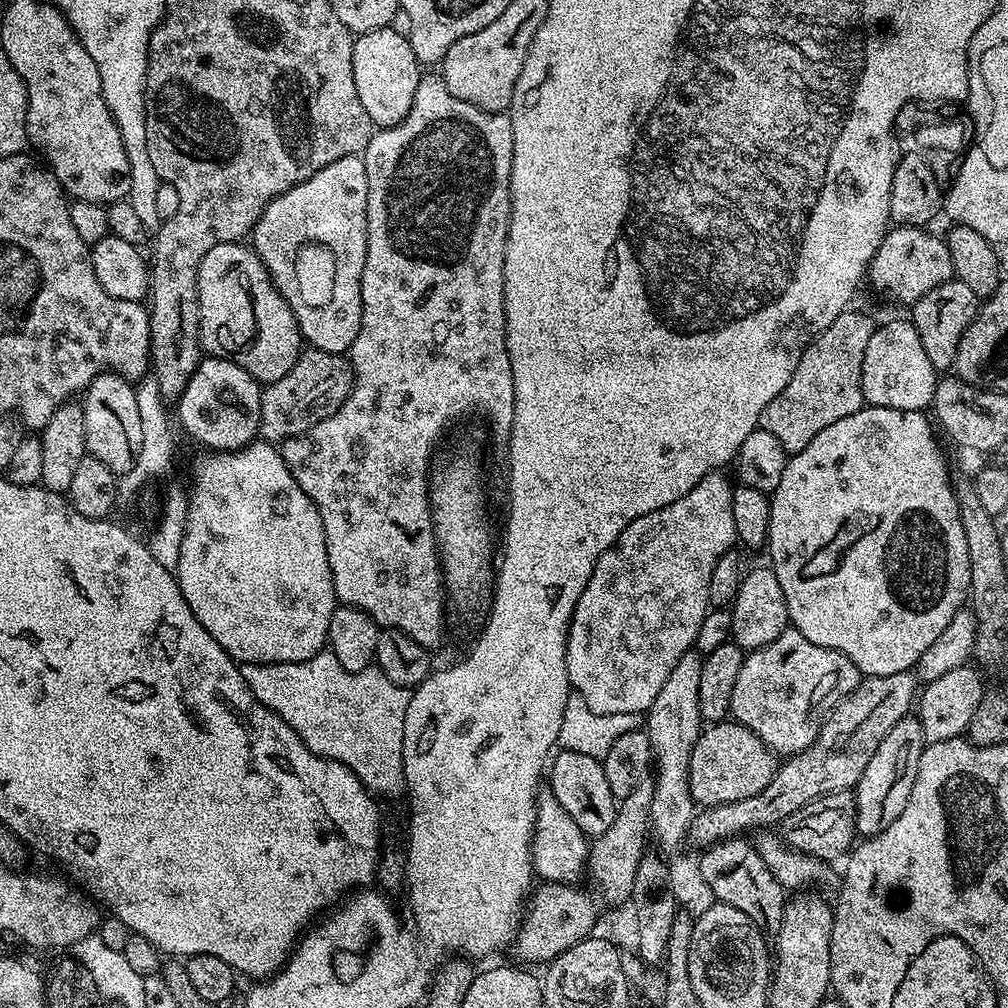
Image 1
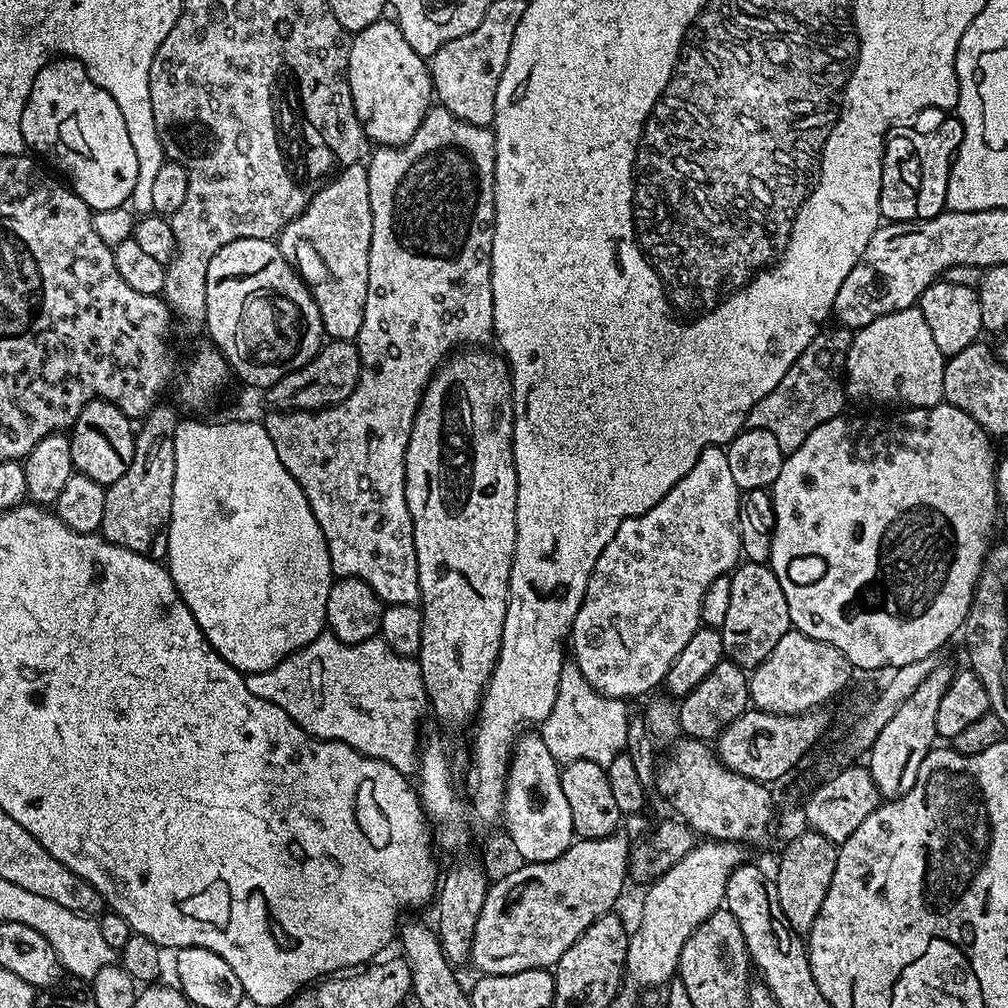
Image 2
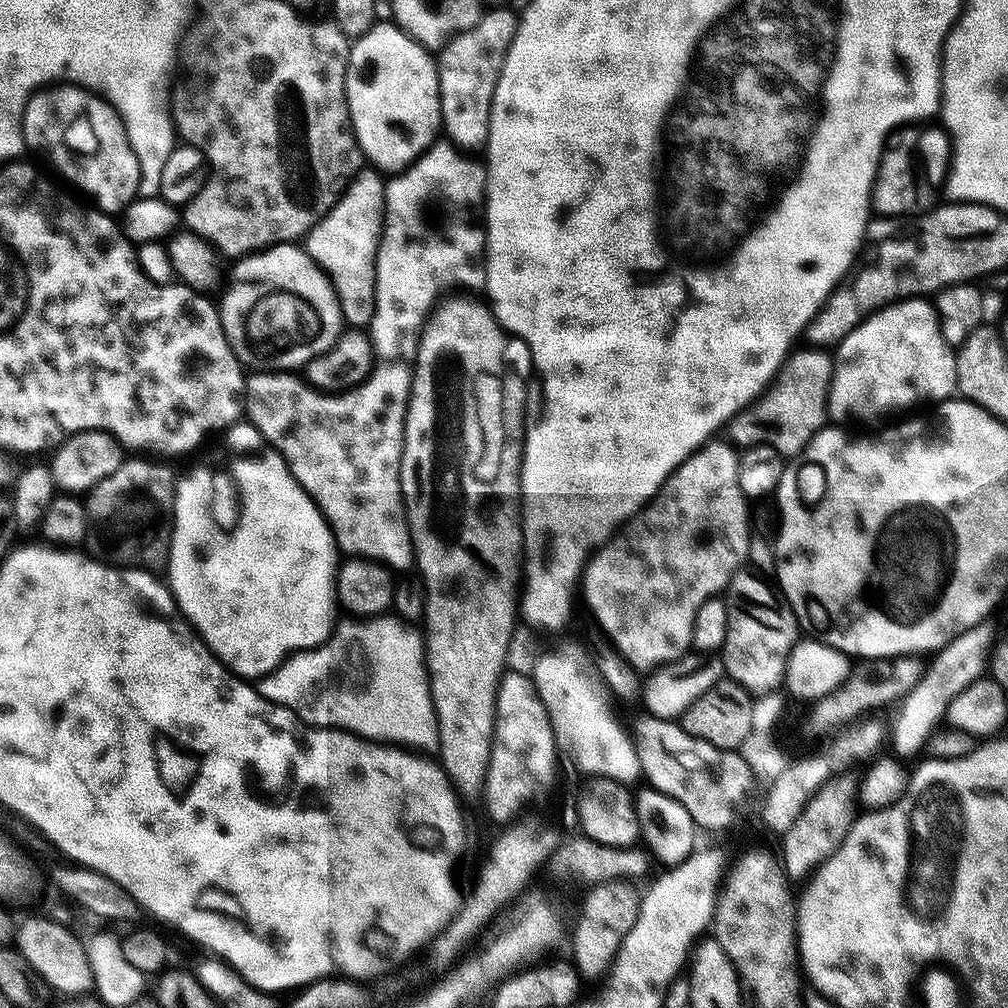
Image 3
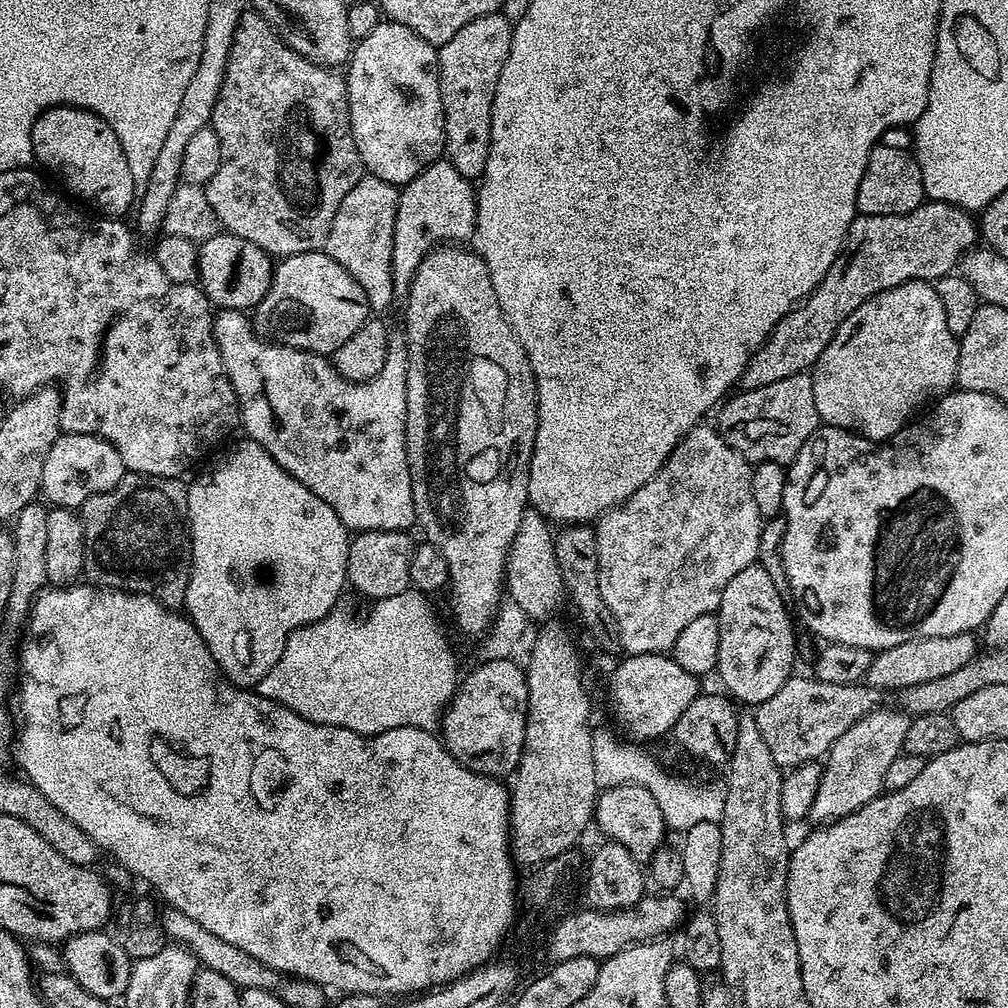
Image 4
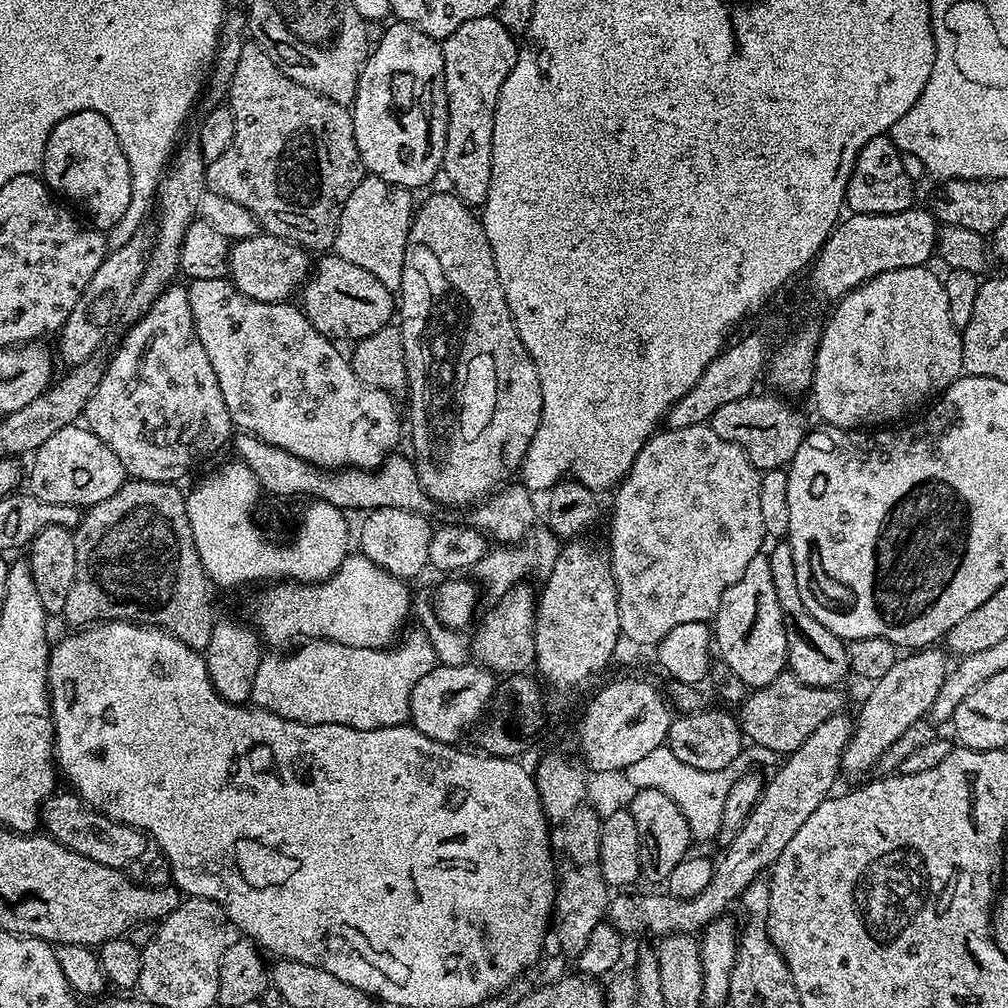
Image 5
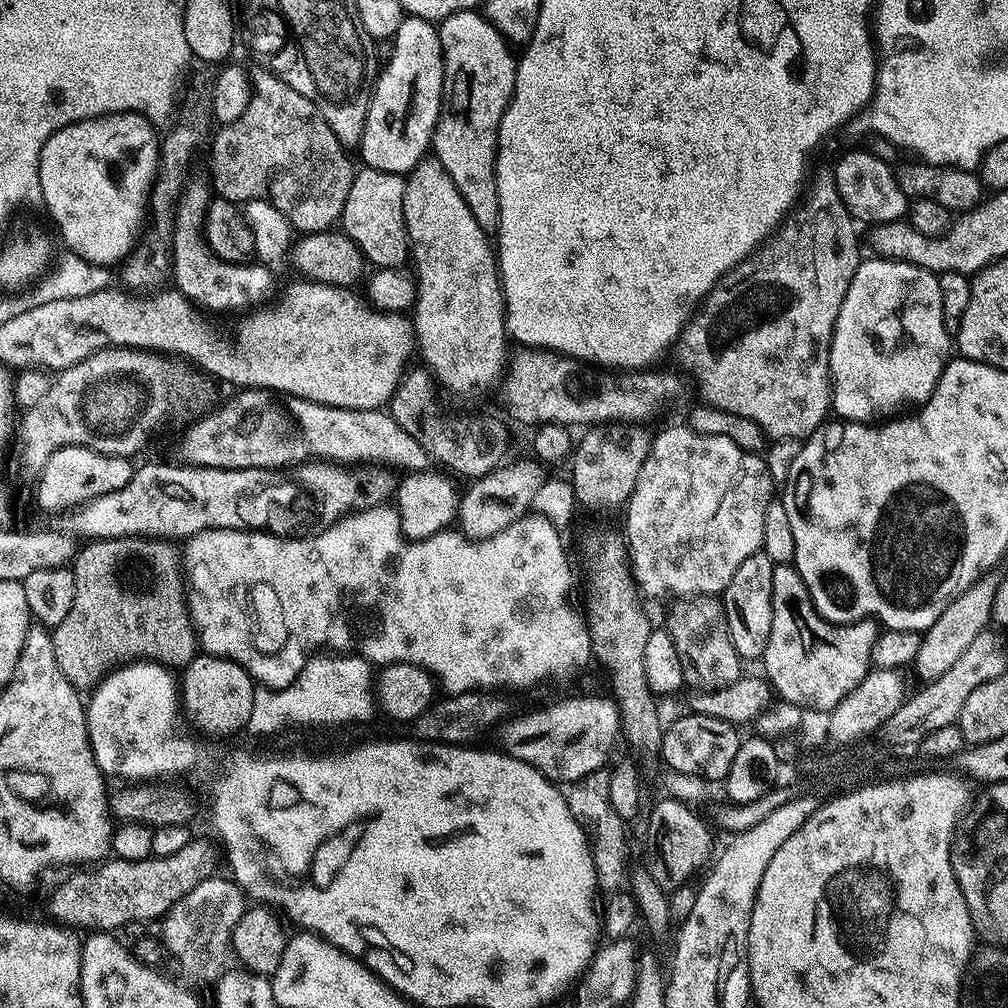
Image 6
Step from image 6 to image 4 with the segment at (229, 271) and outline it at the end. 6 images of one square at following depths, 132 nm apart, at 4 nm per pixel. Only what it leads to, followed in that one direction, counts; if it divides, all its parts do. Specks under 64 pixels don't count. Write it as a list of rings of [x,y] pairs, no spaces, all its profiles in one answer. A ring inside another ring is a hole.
[[[225,308],[215,313],[212,322],[212,336],[216,339],[216,345],[220,351],[220,357],[224,363],[224,372],[228,376],[232,388],[236,391],[236,403],[238,405],[238,420],[248,431],[247,439],[253,444],[260,445],[270,453],[278,463],[284,467],[284,471],[292,475],[295,480],[302,482],[318,499],[326,503],[336,512],[345,528],[353,533],[366,531],[392,531],[403,532],[413,527],[416,519],[416,511],[412,505],[412,483],[408,473],[408,451],[406,450],[406,386],[404,380],[388,376],[379,375],[372,380],[367,380],[365,384],[352,384],[348,380],[343,380],[336,373],[335,368],[323,355],[314,352],[306,352],[302,349],[285,348],[279,342],[269,342],[267,339],[257,335],[253,328],[251,319],[243,311],[235,308]]]

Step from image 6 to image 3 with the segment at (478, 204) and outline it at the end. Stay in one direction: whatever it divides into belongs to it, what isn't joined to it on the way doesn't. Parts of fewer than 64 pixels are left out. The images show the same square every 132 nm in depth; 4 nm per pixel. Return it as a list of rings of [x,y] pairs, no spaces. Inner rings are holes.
[[[497,6],[487,12],[470,30],[459,32],[438,52],[440,74],[440,119],[442,132],[461,150],[483,149],[488,143],[490,110],[494,90],[506,54],[516,37],[518,16],[511,7]]]

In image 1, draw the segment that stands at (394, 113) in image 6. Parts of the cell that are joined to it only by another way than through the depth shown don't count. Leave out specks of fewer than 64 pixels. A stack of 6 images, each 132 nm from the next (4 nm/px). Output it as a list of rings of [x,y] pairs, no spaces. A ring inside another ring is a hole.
[[[393,28],[374,29],[357,35],[354,40],[354,86],[358,86],[358,98],[362,98],[366,114],[380,128],[389,128],[406,118],[422,79],[421,65],[408,44],[407,35]]]

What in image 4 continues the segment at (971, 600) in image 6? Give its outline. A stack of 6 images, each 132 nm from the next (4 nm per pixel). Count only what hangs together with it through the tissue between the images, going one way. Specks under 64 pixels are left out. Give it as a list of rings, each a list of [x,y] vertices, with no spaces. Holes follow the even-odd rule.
[[[881,706],[866,714],[858,722],[854,722],[854,726],[850,726],[850,730],[846,730],[846,734],[838,738],[838,742],[834,742],[834,746],[826,753],[826,759],[822,764],[824,773],[820,779],[818,794],[814,794],[811,819],[820,820],[816,822],[831,822],[841,816],[849,816],[851,812],[858,810],[864,804],[869,804],[885,791],[886,770],[890,770],[890,762],[894,762],[894,758],[898,758],[905,751],[904,739],[907,736],[909,739],[910,736],[909,717],[903,711],[893,708]]]

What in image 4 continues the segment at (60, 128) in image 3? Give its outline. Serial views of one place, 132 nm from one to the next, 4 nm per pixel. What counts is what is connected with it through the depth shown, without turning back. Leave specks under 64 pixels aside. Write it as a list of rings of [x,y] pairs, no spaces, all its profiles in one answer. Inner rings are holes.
[[[57,106],[41,112],[39,118],[32,123],[32,146],[37,161],[41,160],[50,171],[57,172],[74,195],[101,208],[105,217],[123,217],[123,212],[128,207],[133,207],[138,196],[136,177],[130,174],[130,166],[126,166],[126,154],[122,154],[122,146],[114,130],[110,130],[107,122],[95,112],[75,106]]]

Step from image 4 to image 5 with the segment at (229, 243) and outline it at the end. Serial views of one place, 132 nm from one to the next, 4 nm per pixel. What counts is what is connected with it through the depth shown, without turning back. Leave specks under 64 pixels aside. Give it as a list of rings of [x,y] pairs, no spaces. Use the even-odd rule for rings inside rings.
[[[257,234],[237,240],[228,253],[228,276],[232,284],[243,296],[249,296],[260,302],[279,304],[294,297],[301,291],[302,285],[310,276],[309,253],[291,240],[277,236]]]

